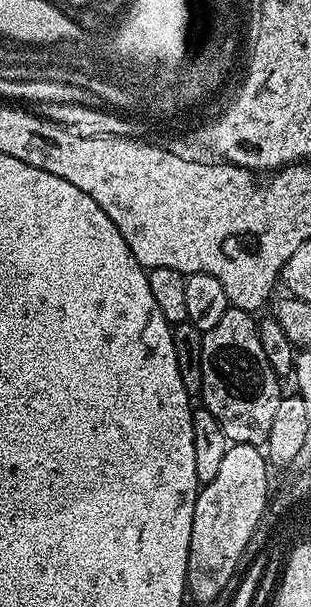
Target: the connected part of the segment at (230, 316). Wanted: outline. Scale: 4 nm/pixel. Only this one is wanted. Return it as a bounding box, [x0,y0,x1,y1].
[201,308,284,448]

